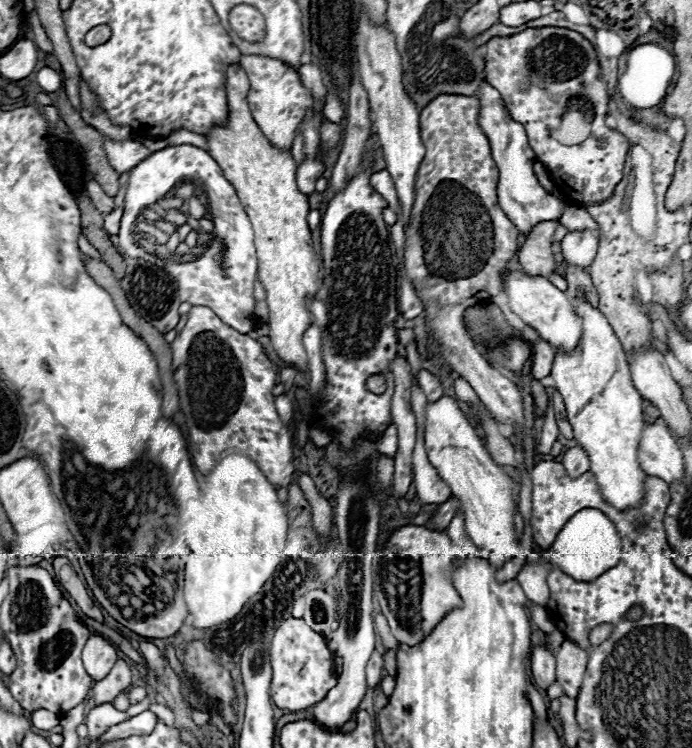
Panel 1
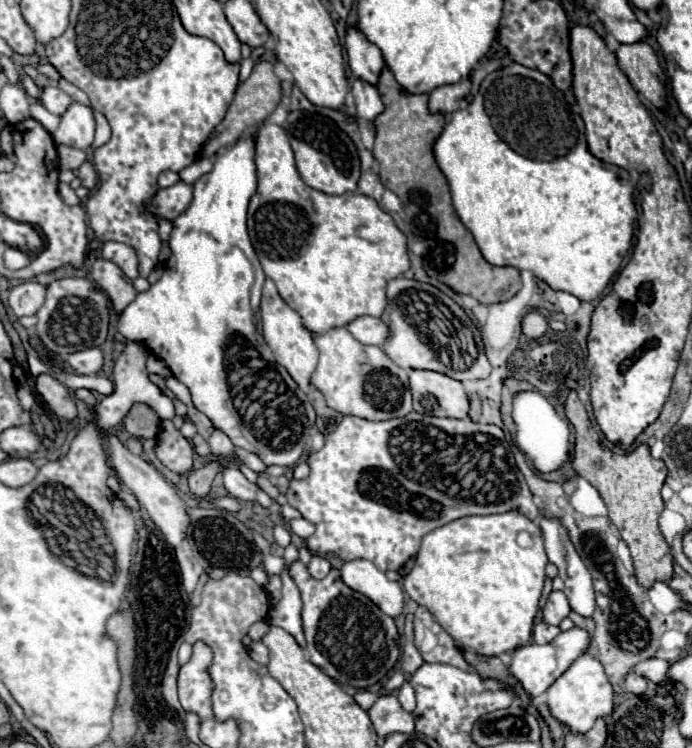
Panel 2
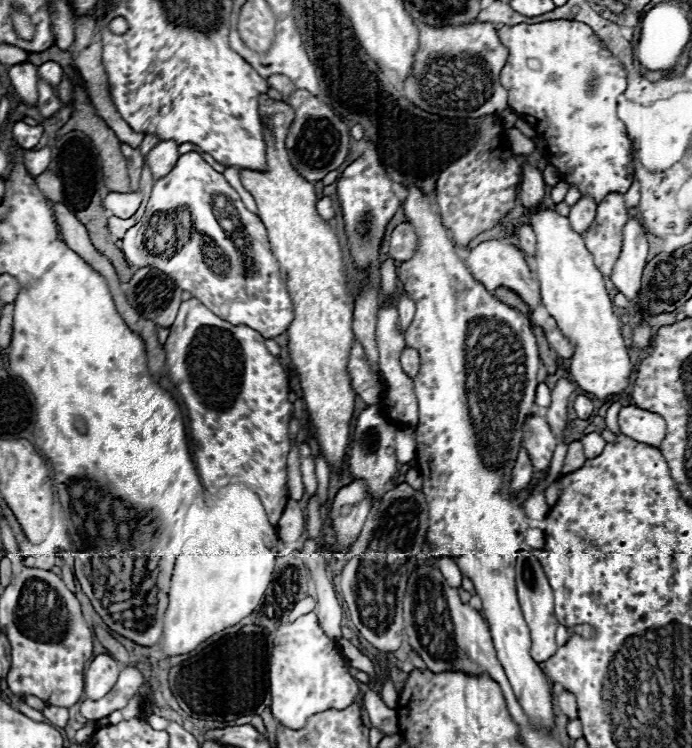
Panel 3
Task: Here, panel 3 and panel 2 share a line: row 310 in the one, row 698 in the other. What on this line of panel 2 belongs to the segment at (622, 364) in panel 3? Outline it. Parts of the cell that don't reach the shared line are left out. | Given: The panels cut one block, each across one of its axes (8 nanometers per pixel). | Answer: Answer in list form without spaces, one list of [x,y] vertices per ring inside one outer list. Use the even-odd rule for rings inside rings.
[[[586,652],[576,660],[550,688],[548,688],[548,706],[552,716],[562,724],[568,724],[572,732],[588,732],[596,718],[608,716],[614,708],[614,688],[604,672],[602,662],[592,654]]]

